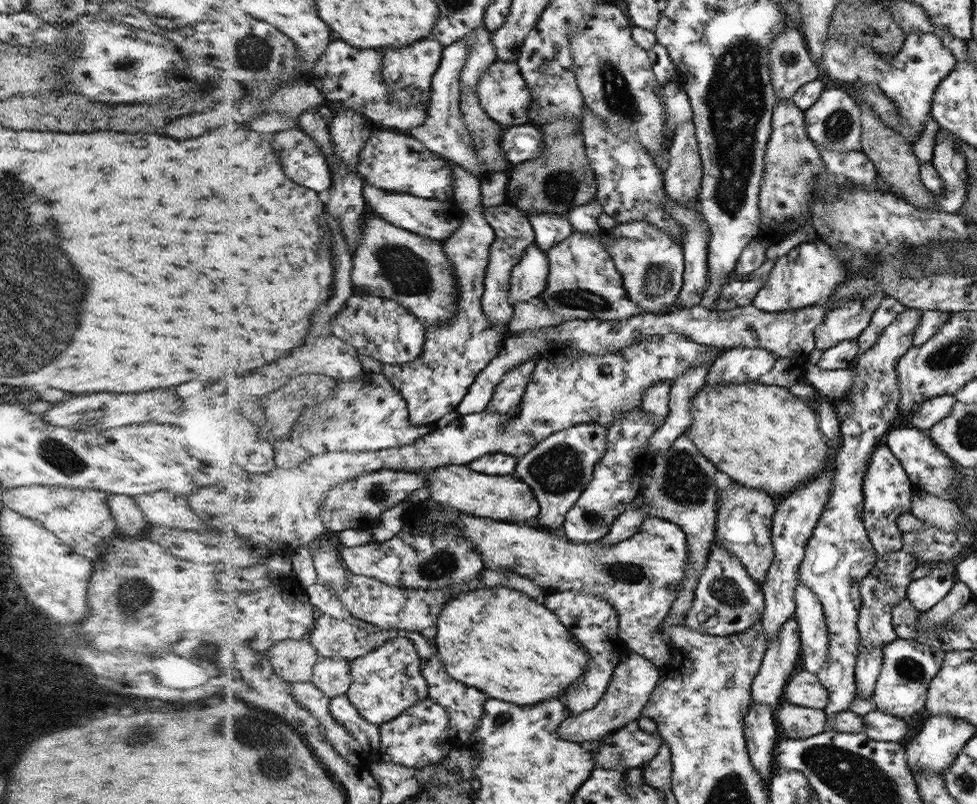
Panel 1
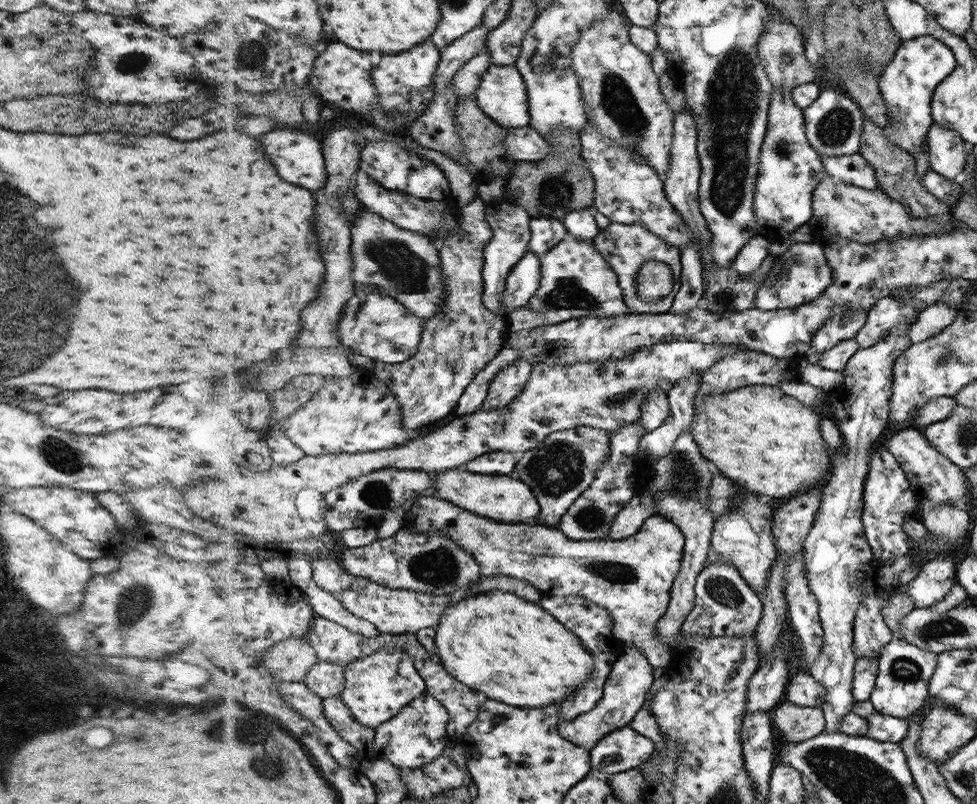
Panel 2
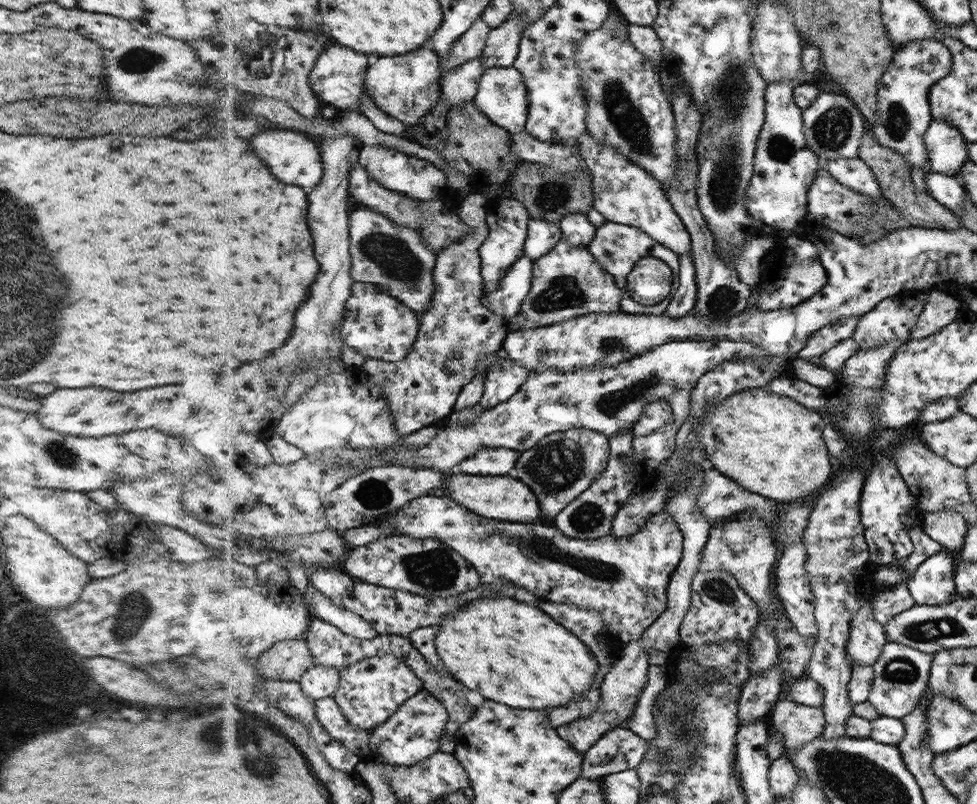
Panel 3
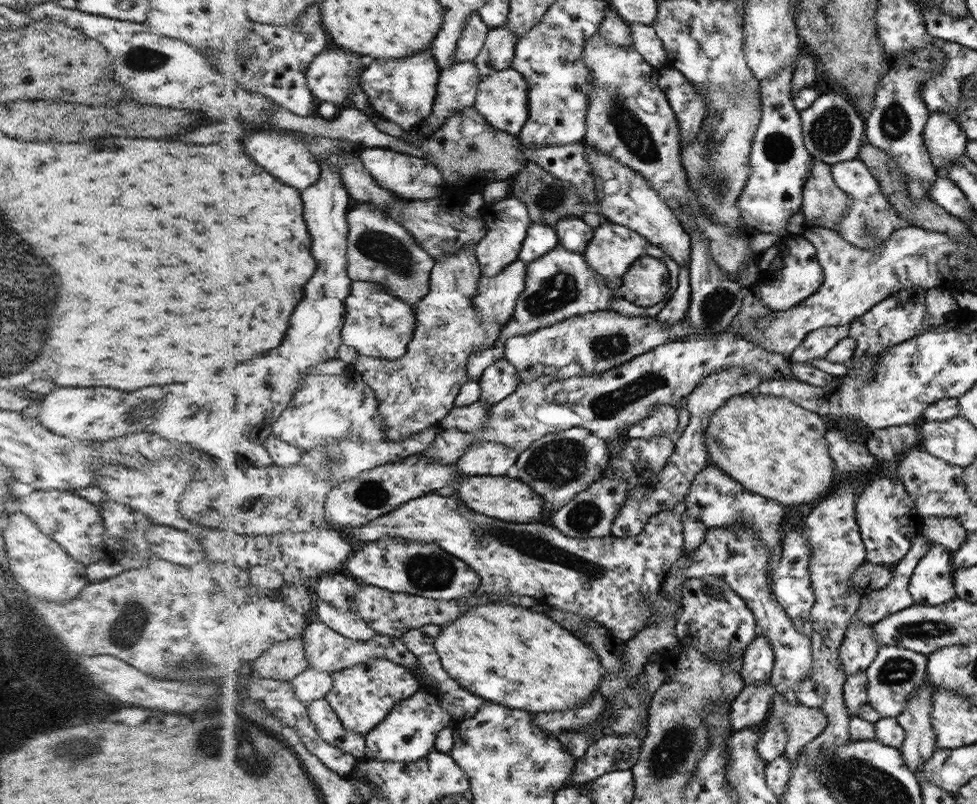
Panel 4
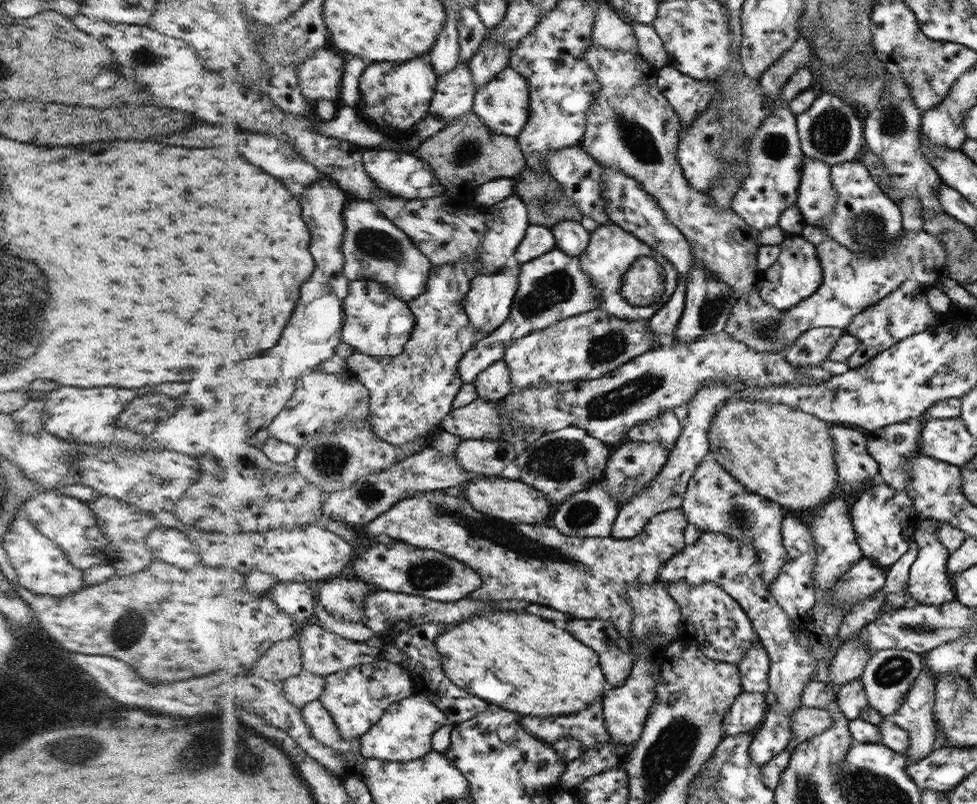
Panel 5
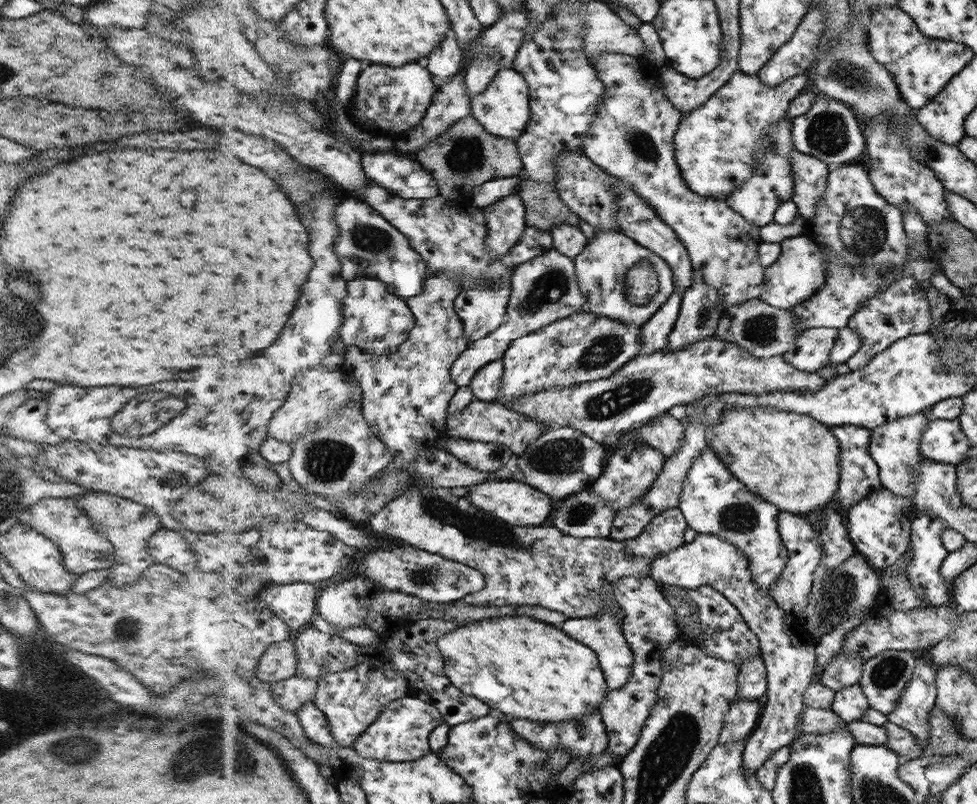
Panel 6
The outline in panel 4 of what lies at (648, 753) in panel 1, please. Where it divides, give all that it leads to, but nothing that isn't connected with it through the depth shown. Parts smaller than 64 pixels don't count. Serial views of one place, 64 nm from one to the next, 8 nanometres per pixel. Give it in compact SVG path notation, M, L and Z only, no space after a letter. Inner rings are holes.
M607 731L602 738L593 741L584 756L577 760L575 776L564 787L588 784L616 770L631 770L636 764L641 742L642 739L636 735Z

